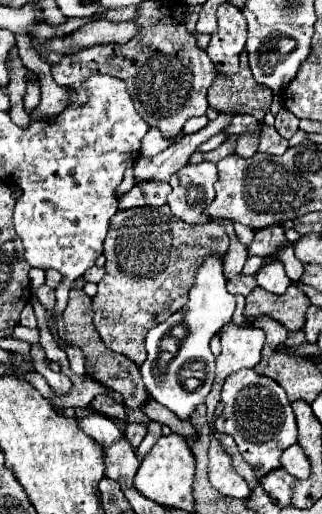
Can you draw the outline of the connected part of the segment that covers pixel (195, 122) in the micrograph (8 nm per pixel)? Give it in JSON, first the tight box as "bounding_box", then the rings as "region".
{"bounding_box":[184,115,208,133],"region":[[[202,115],[202,117],[190,117],[186,123],[184,123],[184,133],[194,133],[194,131],[200,131],[202,127],[206,127],[208,123],[208,117]]]}

